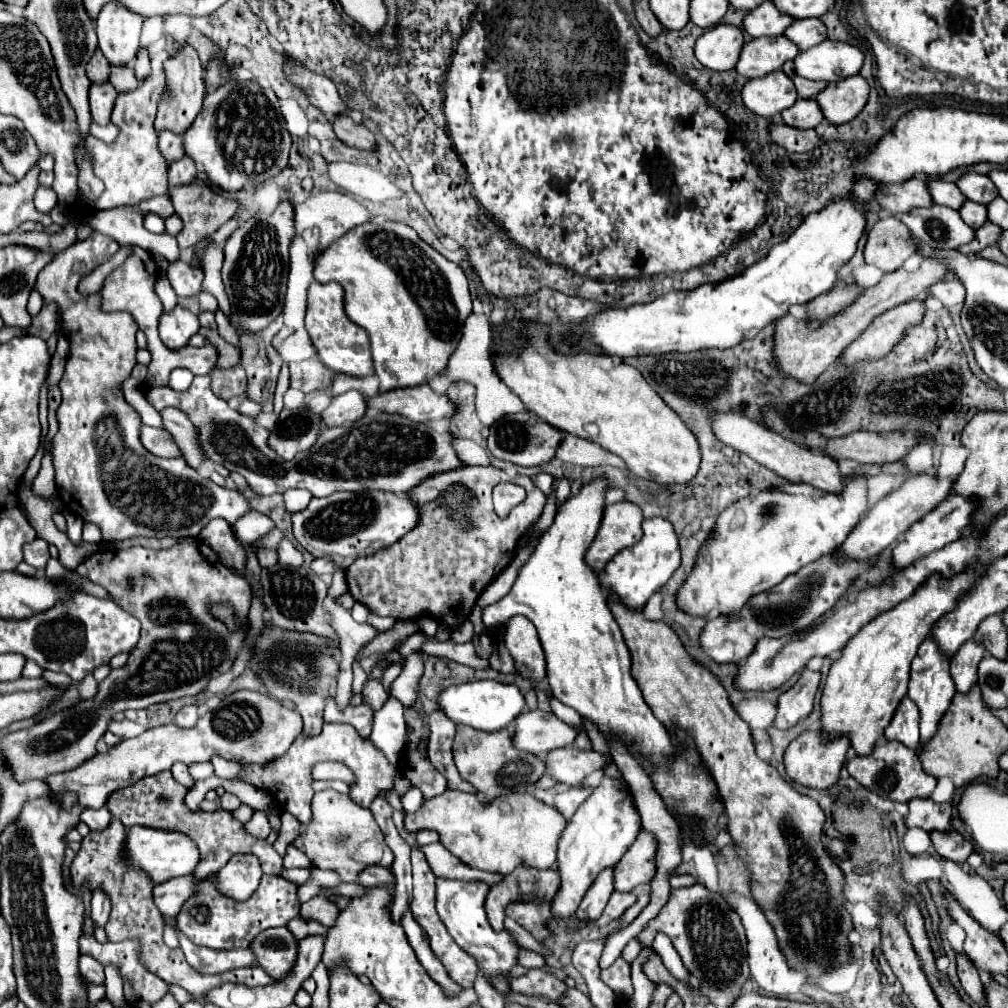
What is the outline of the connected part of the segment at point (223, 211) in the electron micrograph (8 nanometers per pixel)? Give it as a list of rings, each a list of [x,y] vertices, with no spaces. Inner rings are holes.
[[[199,182],[187,184],[187,186],[171,186],[167,190],[175,214],[183,220],[183,230],[177,234],[177,242],[179,248],[193,248],[195,244],[199,244],[203,238],[209,238],[221,224],[225,224],[237,210],[237,202],[223,198],[223,194],[215,194],[209,186],[203,186]],[[213,202],[213,206],[211,206]]]

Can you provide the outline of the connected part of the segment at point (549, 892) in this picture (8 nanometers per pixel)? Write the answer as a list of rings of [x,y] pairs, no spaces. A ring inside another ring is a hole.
[[[517,866],[501,882],[493,884],[487,892],[485,912],[495,932],[505,930],[505,906],[511,902],[543,902],[553,900],[561,884],[557,870],[537,870],[529,866]]]

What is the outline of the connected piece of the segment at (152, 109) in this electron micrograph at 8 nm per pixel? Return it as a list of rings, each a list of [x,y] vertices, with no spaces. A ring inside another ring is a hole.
[[[165,72],[149,74],[139,82],[139,86],[131,92],[123,92],[115,100],[111,122],[119,126],[119,136],[113,144],[105,144],[95,140],[93,136],[87,138],[87,150],[93,156],[95,176],[103,180],[105,192],[93,204],[97,210],[105,208],[119,208],[119,206],[135,206],[147,198],[165,194],[167,186],[167,162],[163,160],[157,148],[157,134],[153,130],[153,120],[157,114],[157,104],[165,96],[167,78]]]

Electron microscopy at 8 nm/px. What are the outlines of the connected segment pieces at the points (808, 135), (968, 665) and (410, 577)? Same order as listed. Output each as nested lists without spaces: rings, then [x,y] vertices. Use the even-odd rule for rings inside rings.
[[[783,122],[769,124],[769,138],[777,146],[783,146],[787,152],[811,152],[823,144],[815,130],[799,130],[785,126]]]
[[[967,640],[951,658],[951,676],[959,692],[967,692],[977,682],[977,664],[985,656],[983,644]]]
[[[463,466],[431,476],[413,488],[411,498],[419,502],[421,510],[419,524],[399,542],[373,556],[357,558],[345,570],[351,596],[377,616],[391,616],[395,620],[431,616],[449,630],[463,624],[485,586],[511,564],[519,538],[539,520],[547,500],[531,478],[515,476],[515,484],[527,490],[527,500],[501,520],[493,510],[491,490],[511,480],[505,476],[495,466]]]

